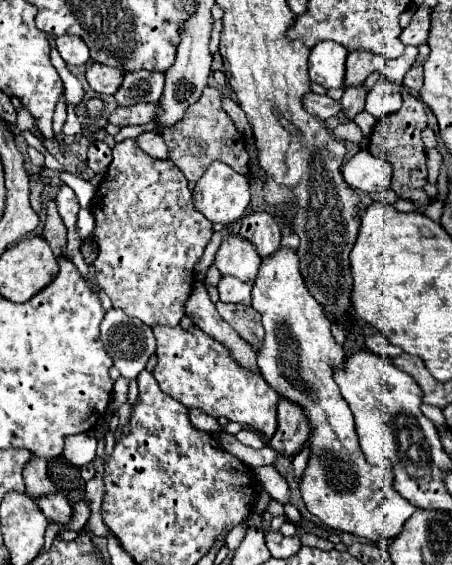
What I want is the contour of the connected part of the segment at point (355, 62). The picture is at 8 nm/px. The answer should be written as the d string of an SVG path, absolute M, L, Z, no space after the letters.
M350 52L346 60L346 86L362 84L366 76L378 68L384 68L386 58L372 52Z

